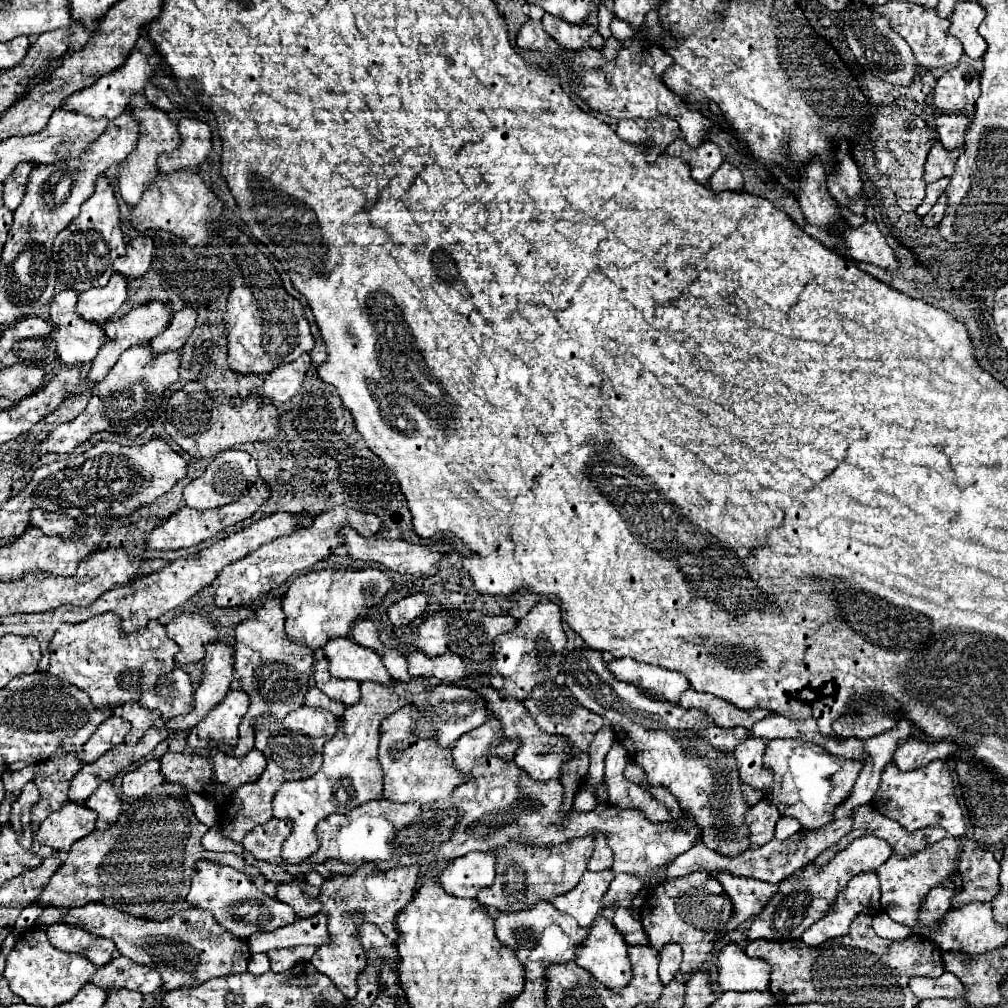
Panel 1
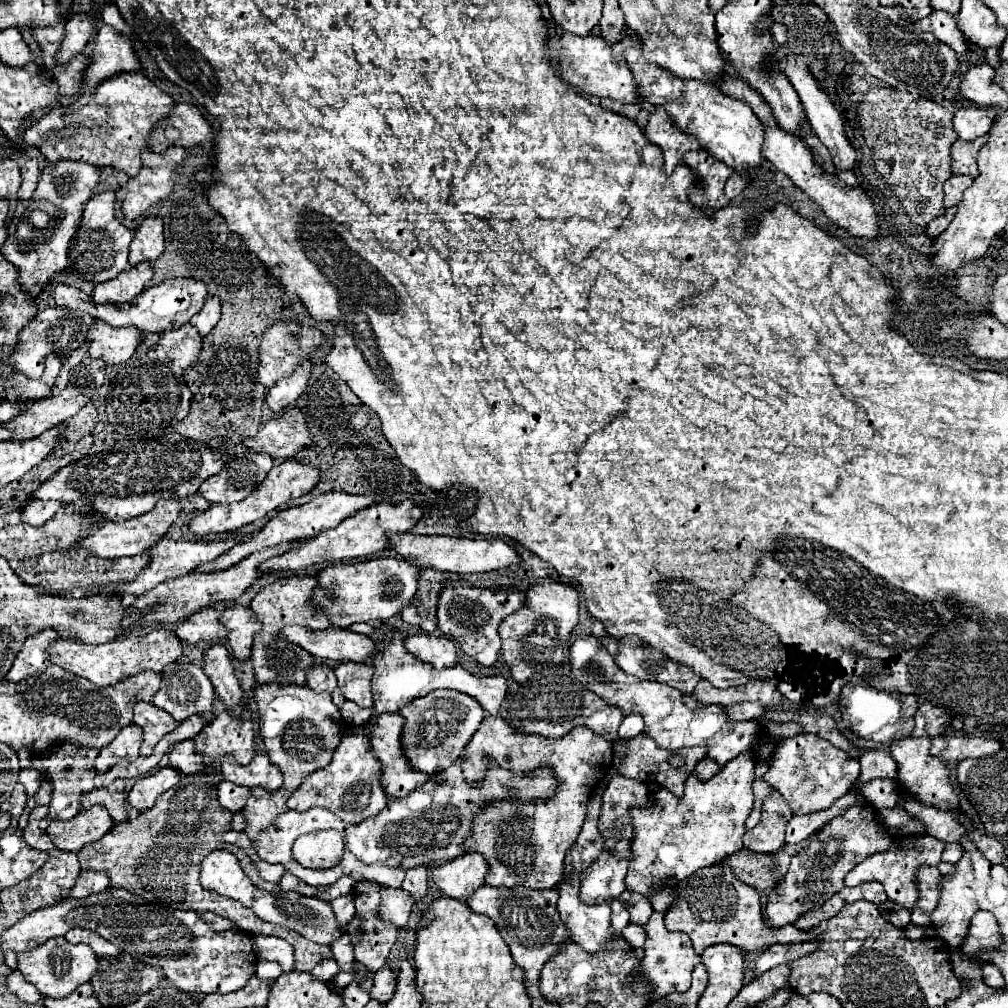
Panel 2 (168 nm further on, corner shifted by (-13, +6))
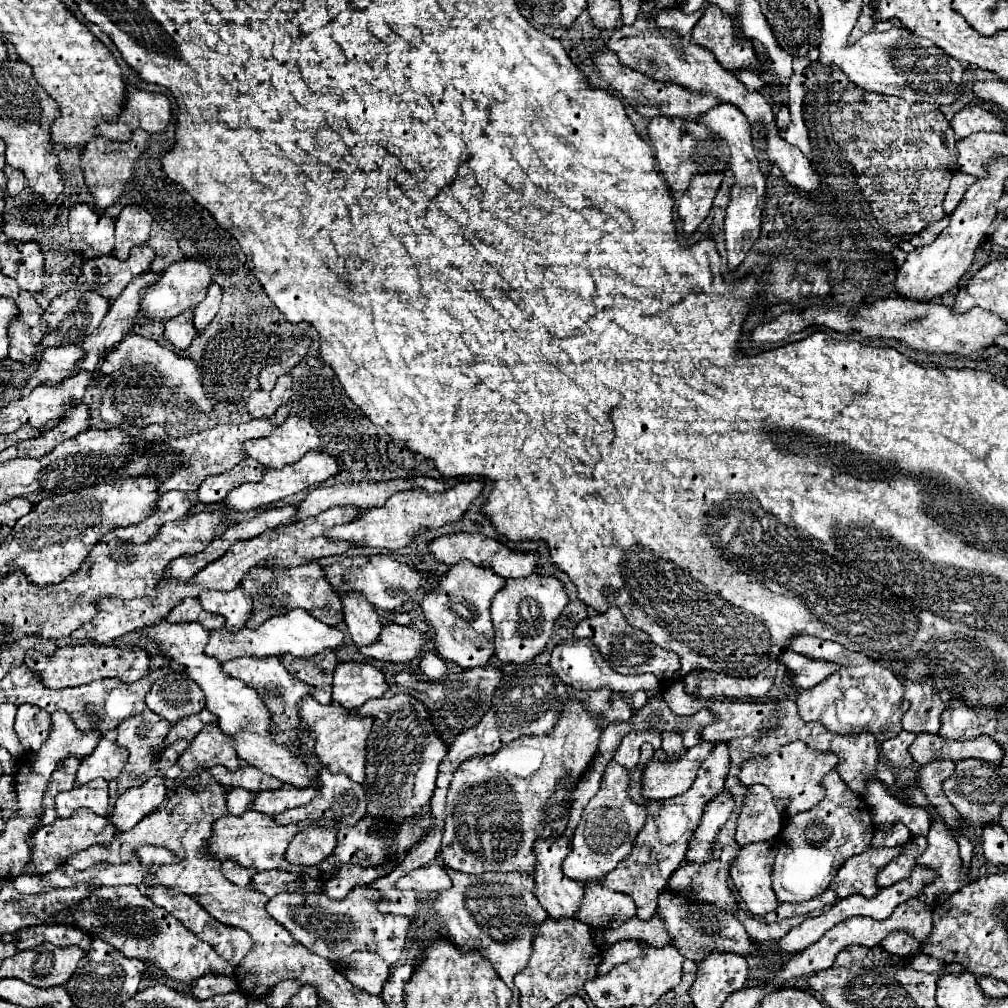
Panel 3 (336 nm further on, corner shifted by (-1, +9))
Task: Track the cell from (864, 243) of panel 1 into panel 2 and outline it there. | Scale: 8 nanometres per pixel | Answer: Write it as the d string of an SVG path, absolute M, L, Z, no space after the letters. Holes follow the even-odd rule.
M728 76L722 80L722 84L718 84L718 88L724 92L724 94L730 94L734 98L740 98L740 100L746 100L746 104L750 104L750 108L754 110L754 114L760 118L760 122L764 124L764 148L762 148L762 154L766 160L770 160L780 172L784 172L800 190L804 190L816 204L822 206L822 210L826 212L826 216L846 228L852 236L862 236L862 238L868 238L868 240L874 240L878 238L876 232L878 232L878 224L876 224L876 210L874 210L874 204L870 202L870 198L862 192L862 188L850 188L846 182L842 182L838 176L834 174L824 174L824 170L820 170L820 166L814 162L814 156L810 154L808 146L804 144L804 140L800 140L798 136L792 136L788 134L786 130L782 130L776 120L774 120L774 114L770 110L770 106L766 104L766 100L754 92L754 88L750 88L746 84L746 80L742 78L736 78L736 76Z

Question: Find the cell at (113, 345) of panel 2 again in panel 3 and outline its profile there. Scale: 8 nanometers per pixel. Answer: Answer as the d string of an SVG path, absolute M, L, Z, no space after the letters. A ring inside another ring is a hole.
M126 333L126 337L122 337L122 341L104 357L102 365L100 365L100 371L102 373L112 373L120 367L126 367L126 365L140 365L140 363L150 363L156 371L162 373L162 377L166 379L166 385L174 389L176 395L182 395L186 401L192 401L192 405L200 407L202 411L210 411L210 399L208 395L204 393L202 389L202 379L200 379L200 371L196 367L194 361L190 359L184 359L184 357L178 357L174 351L158 345L156 341L152 339L146 339L142 335L136 335L136 333Z

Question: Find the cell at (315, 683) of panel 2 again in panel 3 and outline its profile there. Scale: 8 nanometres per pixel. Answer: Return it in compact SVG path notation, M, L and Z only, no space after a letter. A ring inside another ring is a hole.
M322 651L322 653L316 653L314 657L284 655L282 663L290 671L290 675L294 675L296 679L300 679L312 687L310 695L318 703L322 703L322 705L332 703L332 697L330 697L332 671L338 665L334 651Z

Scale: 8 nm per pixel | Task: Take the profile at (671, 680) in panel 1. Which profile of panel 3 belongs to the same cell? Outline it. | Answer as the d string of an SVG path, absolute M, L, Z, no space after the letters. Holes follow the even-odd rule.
M612 607L608 613L602 613L602 615L594 615L594 617L588 617L584 621L580 621L574 629L574 637L576 639L590 639L598 651L602 653L604 661L618 673L622 675L642 675L642 673L652 673L656 675L662 683L670 683L676 679L678 675L678 669L680 669L680 659L676 653L670 653L670 651L664 651L662 647L654 645L650 641L650 637L640 631L640 629L634 629L626 623L626 619L622 617L620 609Z

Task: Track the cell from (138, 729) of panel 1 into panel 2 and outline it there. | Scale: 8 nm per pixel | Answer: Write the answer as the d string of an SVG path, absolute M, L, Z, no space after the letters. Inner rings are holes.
M136 704L134 706L134 724L138 728L142 728L142 734L144 734L144 742L140 746L142 756L150 756L150 752L154 750L158 740L178 726L178 722L168 712L154 708L154 704Z

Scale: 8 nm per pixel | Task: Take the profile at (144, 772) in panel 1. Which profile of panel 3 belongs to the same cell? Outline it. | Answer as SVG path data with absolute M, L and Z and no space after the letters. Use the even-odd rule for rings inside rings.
M154 775L146 779L142 785L130 787L116 799L112 809L112 821L116 829L128 831L132 829L144 815L152 813L158 805L166 799L166 785L164 779Z

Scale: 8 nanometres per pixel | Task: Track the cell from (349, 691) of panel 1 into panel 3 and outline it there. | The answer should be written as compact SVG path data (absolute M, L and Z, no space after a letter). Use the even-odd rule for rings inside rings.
M346 661L334 669L332 681L332 699L344 709L354 709L364 705L368 699L382 697L388 689L384 675L368 665Z

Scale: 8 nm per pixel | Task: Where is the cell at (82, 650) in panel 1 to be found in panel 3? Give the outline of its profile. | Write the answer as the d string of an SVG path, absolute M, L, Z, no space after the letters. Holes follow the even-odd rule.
M84 643L84 645L66 645L58 647L52 657L46 657L42 653L28 653L24 663L40 673L42 683L50 689L62 689L62 687L78 687L92 683L96 679L106 679L106 677L116 677L120 681L138 681L148 675L148 663L150 655L144 649L132 647L132 649L120 649L112 645L96 645L96 643Z

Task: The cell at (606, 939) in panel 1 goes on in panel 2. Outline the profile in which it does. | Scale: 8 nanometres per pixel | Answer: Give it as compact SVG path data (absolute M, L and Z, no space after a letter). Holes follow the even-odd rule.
M570 874L558 884L558 912L564 922L564 926L570 930L570 938L580 944L586 952L596 954L600 948L604 948L616 934L610 928L610 904L606 900L596 900L594 904L586 904L580 900L580 878L576 874Z

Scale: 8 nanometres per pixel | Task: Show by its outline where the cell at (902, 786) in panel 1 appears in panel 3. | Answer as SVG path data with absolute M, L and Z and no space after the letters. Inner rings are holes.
M900 731L898 737L888 739L888 741L884 741L884 743L880 745L882 755L886 757L886 761L888 761L890 765L908 769L908 767L914 763L914 759L910 757L910 751L908 751L908 747L910 747L910 743L912 743L914 739L916 739L916 733Z

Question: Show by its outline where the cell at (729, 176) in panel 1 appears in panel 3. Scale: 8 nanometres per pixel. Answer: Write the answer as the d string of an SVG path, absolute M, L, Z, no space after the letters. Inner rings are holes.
M724 179L722 185L718 187L718 193L714 197L714 205L716 207L726 207L730 201L730 187L732 187L732 179Z

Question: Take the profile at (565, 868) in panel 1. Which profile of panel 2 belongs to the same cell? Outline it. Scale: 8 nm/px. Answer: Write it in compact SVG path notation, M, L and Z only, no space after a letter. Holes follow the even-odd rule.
M488 716L464 748L464 758L464 780L470 780L472 786L478 786L478 782L486 778L488 760L520 776L528 776L540 766L554 770L558 786L552 796L536 802L506 796L494 800L494 804L486 804L486 808L474 816L472 832L462 842L462 848L464 852L478 852L488 860L486 884L490 886L556 888L564 876L564 856L574 846L586 820L590 792L594 792L598 782L602 782L612 768L612 742L596 736L586 726L576 726L558 740L514 736L500 716Z

